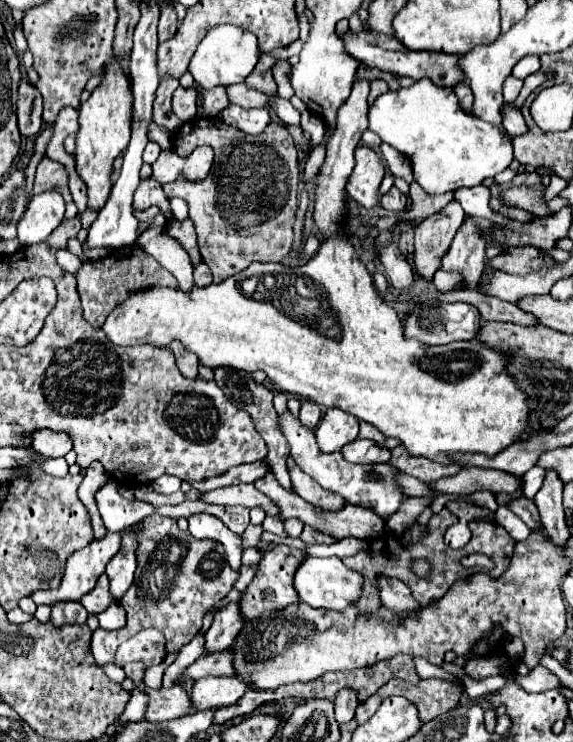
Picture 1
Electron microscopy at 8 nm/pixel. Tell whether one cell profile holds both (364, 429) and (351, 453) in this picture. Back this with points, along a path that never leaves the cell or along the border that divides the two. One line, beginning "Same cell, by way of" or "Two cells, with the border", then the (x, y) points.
Two cells, with the border (358, 439), (372, 440), (373, 442), (375, 442), (375, 444), (378, 444), (383, 448), (390, 449)

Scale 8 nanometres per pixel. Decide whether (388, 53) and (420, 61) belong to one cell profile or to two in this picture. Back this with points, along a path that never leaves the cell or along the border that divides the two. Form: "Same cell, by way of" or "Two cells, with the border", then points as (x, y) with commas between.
Same cell, by way of (394, 62)

